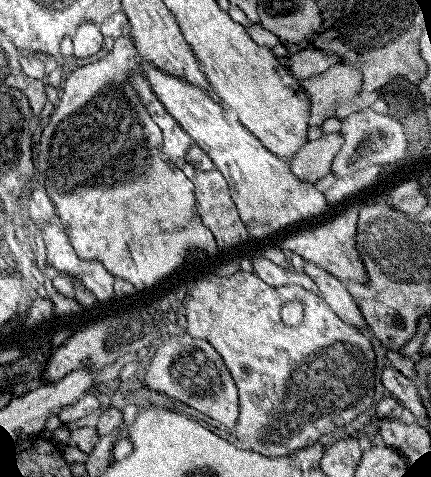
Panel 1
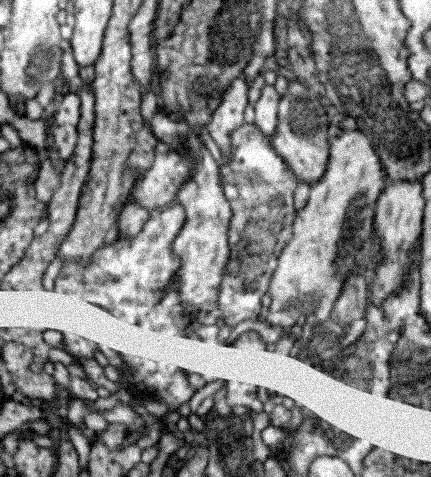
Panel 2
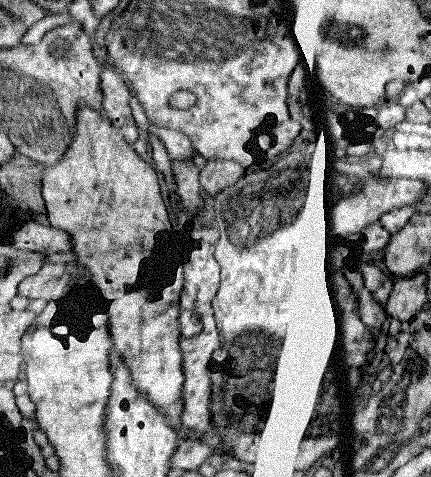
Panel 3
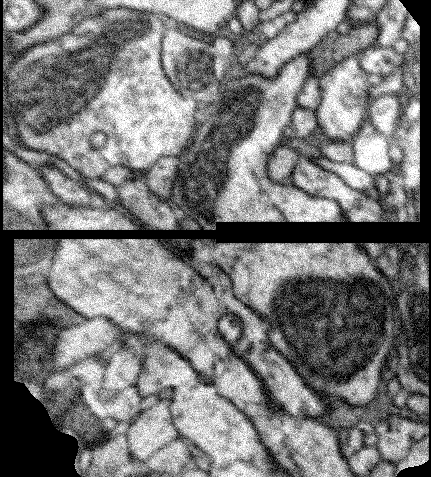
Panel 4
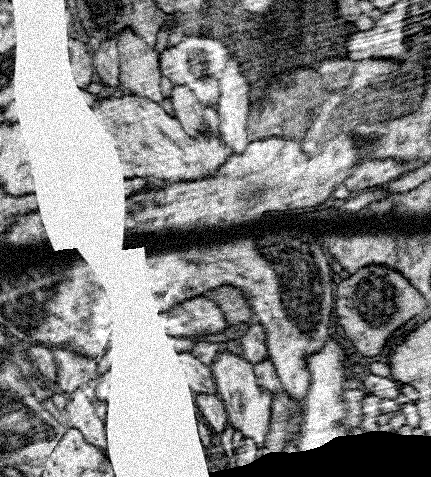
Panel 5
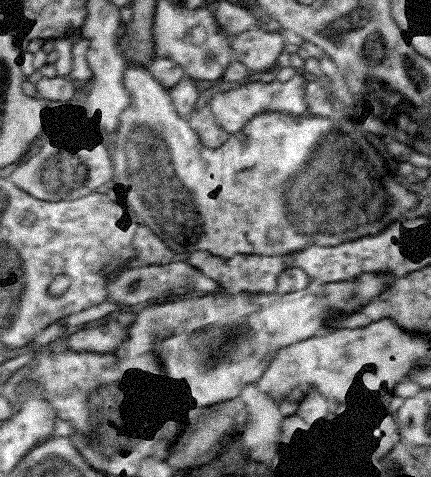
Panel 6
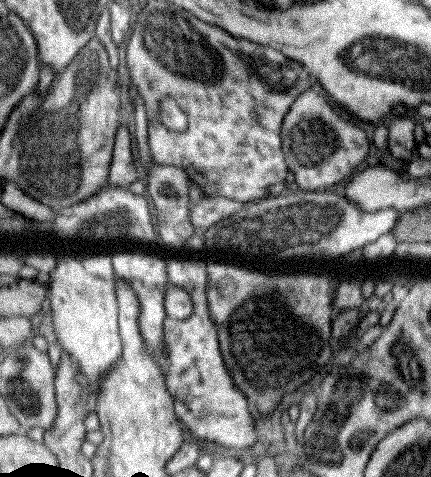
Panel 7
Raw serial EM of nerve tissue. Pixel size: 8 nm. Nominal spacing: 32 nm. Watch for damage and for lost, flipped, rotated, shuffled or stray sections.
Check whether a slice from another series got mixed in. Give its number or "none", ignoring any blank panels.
2

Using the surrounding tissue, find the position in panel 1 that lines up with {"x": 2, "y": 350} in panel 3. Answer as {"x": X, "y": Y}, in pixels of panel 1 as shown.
{"x": 325, "y": 72}

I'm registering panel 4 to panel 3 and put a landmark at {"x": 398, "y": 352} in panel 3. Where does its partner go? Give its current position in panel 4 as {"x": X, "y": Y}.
{"x": 398, "y": 196}

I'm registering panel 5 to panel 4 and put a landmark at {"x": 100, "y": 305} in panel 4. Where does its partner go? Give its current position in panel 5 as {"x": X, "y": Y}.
{"x": 251, "y": 163}

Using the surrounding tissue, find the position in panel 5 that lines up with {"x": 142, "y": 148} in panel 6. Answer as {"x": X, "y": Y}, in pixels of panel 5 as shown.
{"x": 306, "y": 305}

